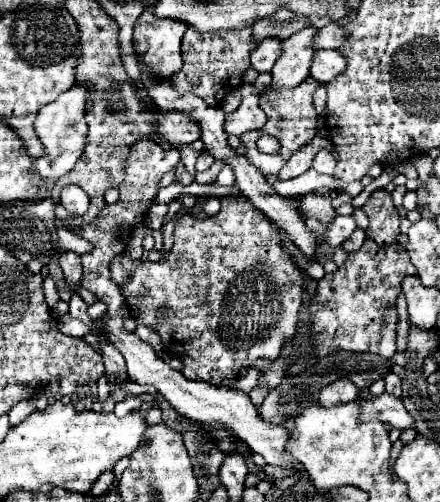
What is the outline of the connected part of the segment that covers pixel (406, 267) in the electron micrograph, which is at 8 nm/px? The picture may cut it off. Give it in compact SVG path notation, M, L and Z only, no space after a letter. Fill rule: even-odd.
M366 238L364 246L348 254L344 264L334 274L326 274L322 280L318 280L316 296L310 304L314 344L312 354L322 358L340 348L392 358L396 354L396 296L400 294L402 278L412 274L416 274L416 268L402 246L396 244L380 248L376 242ZM360 310L366 314L360 314Z

